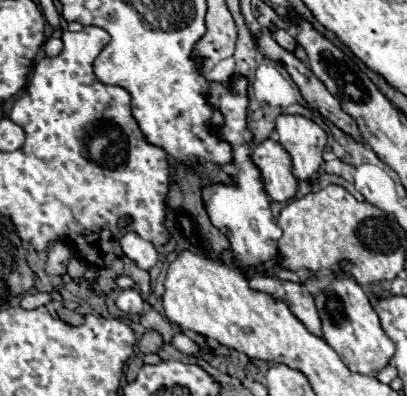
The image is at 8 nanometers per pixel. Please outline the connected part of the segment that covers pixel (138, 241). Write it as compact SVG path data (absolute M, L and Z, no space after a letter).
M125 232L119 240L123 254L135 262L141 270L149 270L155 266L157 262L157 250L153 248L153 244L141 236L137 236L135 232Z

